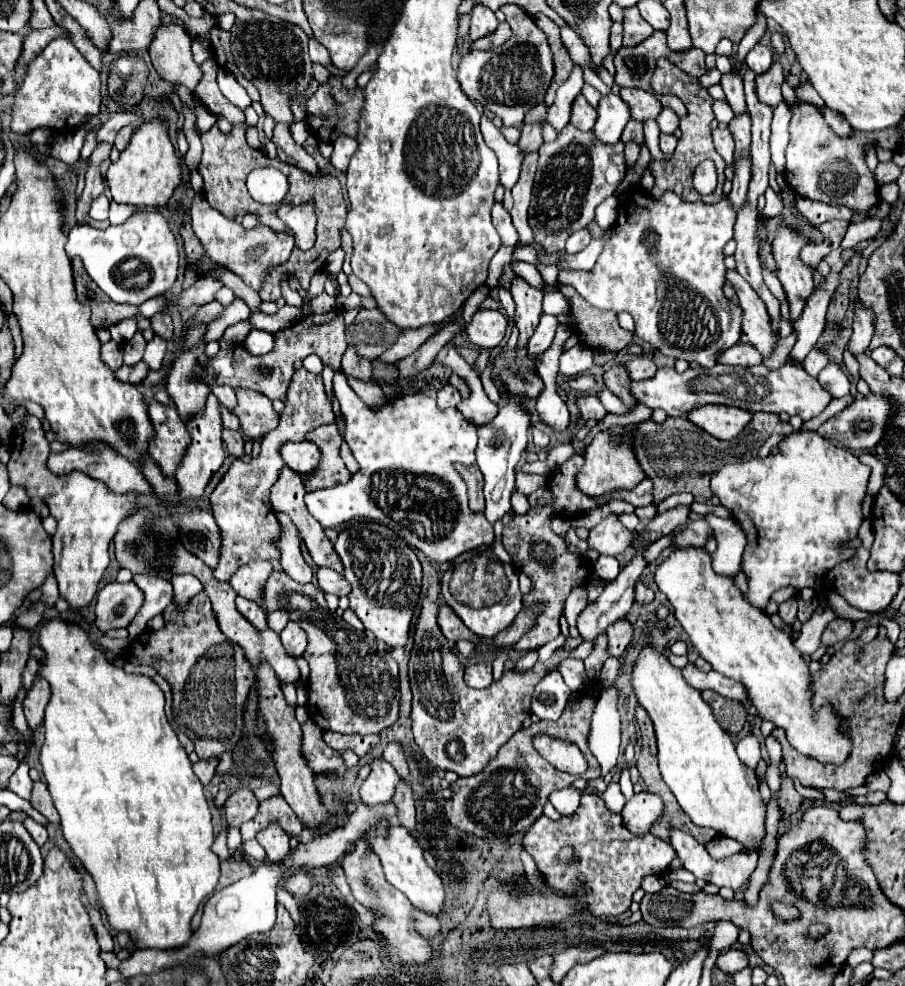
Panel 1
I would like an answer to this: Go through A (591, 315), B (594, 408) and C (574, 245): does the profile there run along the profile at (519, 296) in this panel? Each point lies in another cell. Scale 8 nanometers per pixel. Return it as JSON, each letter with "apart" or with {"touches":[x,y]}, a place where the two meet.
{"A":"apart","B":"apart","C":"apart"}

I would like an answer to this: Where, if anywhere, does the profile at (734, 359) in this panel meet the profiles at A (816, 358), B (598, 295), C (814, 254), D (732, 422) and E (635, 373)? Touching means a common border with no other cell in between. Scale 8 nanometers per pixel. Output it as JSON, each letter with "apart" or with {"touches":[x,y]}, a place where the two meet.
{"A":"apart","B":{"touches":[725,349]},"C":"apart","D":"apart","E":"apart"}

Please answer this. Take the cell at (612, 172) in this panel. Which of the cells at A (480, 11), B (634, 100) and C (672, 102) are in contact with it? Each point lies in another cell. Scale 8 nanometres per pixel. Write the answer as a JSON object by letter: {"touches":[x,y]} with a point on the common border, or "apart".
{"A":"apart","B":"apart","C":"apart"}

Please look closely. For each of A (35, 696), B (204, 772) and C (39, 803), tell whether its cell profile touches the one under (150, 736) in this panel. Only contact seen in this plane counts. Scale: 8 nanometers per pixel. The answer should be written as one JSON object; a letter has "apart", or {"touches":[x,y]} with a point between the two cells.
{"A":{"touches":[49,695]},"B":{"touches":[196,775]},"C":{"touches":[52,801]}}

